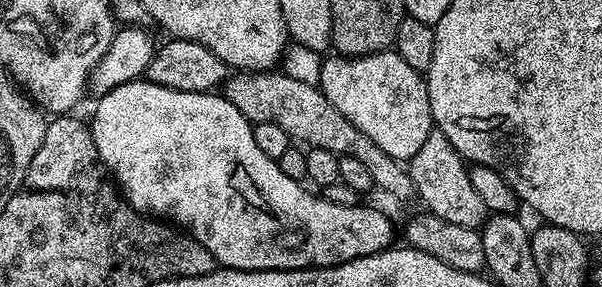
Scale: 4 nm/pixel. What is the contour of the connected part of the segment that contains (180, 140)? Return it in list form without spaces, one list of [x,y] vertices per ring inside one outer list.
[[[140,79],[130,81],[121,87],[111,89],[98,98],[95,114],[89,117],[93,143],[97,147],[99,157],[103,161],[108,174],[117,182],[124,198],[139,213],[146,213],[156,219],[166,219],[174,223],[180,230],[186,231],[201,243],[201,247],[209,247],[213,259],[225,269],[323,269],[327,265],[340,265],[365,255],[380,253],[382,249],[392,248],[395,229],[391,221],[379,209],[370,209],[366,203],[353,207],[341,207],[341,203],[329,203],[318,192],[305,187],[304,182],[289,179],[285,171],[281,171],[279,162],[269,159],[257,147],[257,139],[253,139],[251,122],[229,103],[226,95],[218,92],[190,93],[189,91],[173,91],[169,87],[161,87],[157,83]]]

